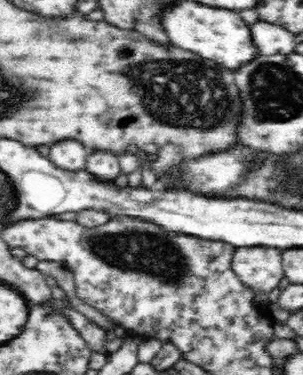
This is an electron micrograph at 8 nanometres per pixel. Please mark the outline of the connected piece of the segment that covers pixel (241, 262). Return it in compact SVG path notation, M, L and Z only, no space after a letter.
M267 247L236 248L232 268L251 288L273 288L283 278L281 250Z

